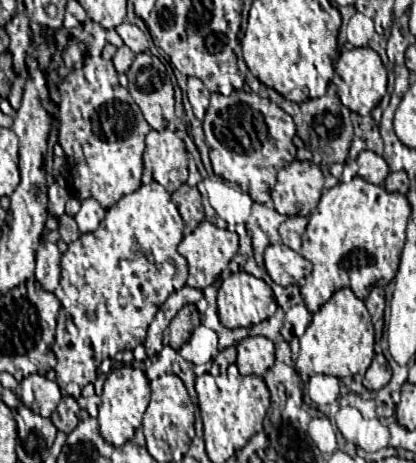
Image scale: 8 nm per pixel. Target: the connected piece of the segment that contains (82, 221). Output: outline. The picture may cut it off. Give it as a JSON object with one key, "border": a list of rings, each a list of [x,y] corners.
{"border":[[[87,198],[87,200],[83,200],[81,210],[75,216],[75,222],[77,222],[81,234],[87,234],[87,232],[95,232],[97,230],[99,222],[103,220],[103,216],[105,216],[105,208],[97,200]]]}

